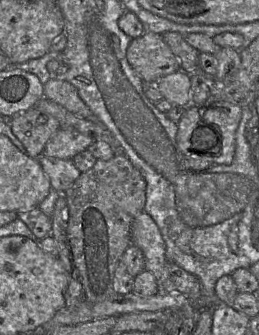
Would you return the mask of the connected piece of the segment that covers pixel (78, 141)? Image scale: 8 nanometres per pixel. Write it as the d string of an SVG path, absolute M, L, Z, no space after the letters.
M60 128L46 143L43 155L72 160L75 155L86 150L94 139L73 128Z

